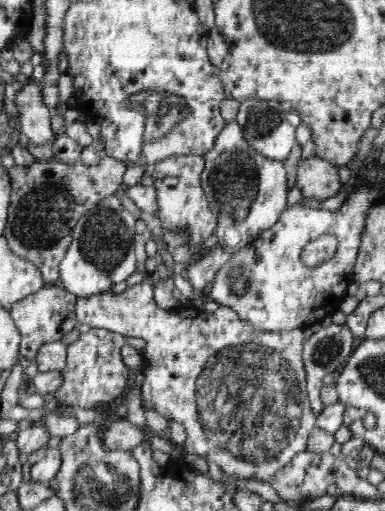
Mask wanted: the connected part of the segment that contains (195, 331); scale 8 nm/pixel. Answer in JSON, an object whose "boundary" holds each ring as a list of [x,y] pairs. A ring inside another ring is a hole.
{"boundary":[[[149,278],[125,287],[120,294],[101,293],[91,299],[77,300],[76,316],[79,323],[93,329],[146,341],[143,351],[145,367],[142,368],[144,379],[140,385],[141,407],[185,427],[187,439],[183,449],[187,450],[187,454],[215,463],[223,473],[236,480],[270,483],[275,473],[290,463],[293,457],[307,451],[316,426],[316,414],[312,412],[306,388],[304,328],[283,333],[259,331],[243,323],[232,309],[222,305],[215,312],[203,308],[197,310],[190,304],[181,312],[165,311],[154,300],[154,287]]]}

